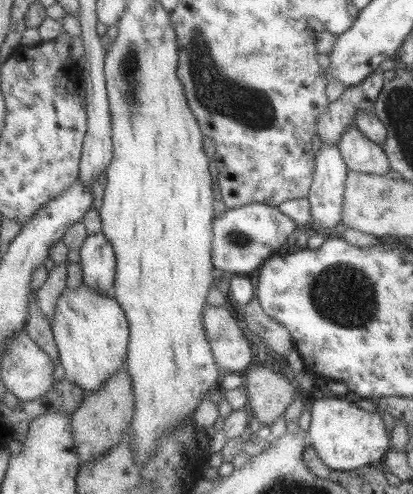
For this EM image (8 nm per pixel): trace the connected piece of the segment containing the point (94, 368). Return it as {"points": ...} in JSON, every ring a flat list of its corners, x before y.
{"points":[[83,283,76,288,65,288,56,299,50,328,59,355,59,375,73,382,84,395,98,387,123,363,128,349,128,326,125,312,112,293,99,293]]}

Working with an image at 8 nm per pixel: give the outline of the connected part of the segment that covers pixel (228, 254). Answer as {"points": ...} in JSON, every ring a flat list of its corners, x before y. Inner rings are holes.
{"points":[[251,202,247,205,225,209,211,223,211,263,214,269,235,275,248,276,258,269,265,259,276,254,279,247,297,231,297,226,277,207]]}

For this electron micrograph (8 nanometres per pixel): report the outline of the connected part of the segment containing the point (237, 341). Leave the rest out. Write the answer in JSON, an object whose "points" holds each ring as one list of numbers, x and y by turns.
{"points":[[206,305,202,313,202,323,205,338,207,338,209,346,211,346,214,363,222,373,237,372,239,374,244,370,247,372,254,365,254,363,251,363,253,352,249,349,251,342,245,339,237,320,231,316,231,312,225,306,216,308,215,306]]}

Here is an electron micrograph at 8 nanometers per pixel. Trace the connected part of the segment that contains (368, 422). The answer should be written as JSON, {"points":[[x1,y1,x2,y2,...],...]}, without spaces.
{"points":[[317,398,310,408,308,440,317,456,331,470,348,471,371,465,391,449,390,435,378,413,365,412,345,398]]}

